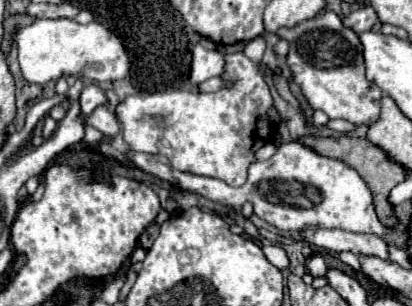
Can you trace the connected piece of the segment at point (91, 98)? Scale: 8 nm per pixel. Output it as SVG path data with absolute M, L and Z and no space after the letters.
M88 85L82 89L82 95L80 95L80 105L82 105L82 113L88 115L92 113L96 107L100 105L106 105L108 99L106 99L106 93L98 87L98 85Z

